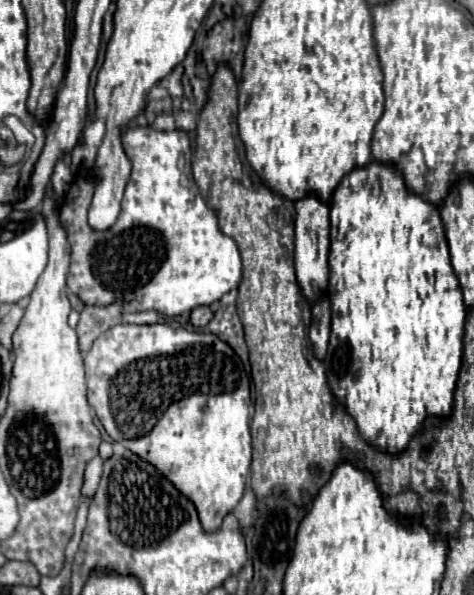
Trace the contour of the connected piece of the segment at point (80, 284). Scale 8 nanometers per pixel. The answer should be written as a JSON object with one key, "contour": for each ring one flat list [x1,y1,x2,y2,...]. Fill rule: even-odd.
{"contour":[[130,127,124,131,122,135,122,143,124,143,124,149,126,149,126,155,130,157,132,161,132,175,130,175,130,181,126,185,126,191,124,191,124,199,122,199,122,213,116,221,114,227,110,227,108,231,102,231,102,233,94,233,90,227,88,227,88,221,86,221,86,213,88,213,88,207,90,207,90,197,92,197,92,189,94,189,94,183,84,179,84,177,76,177,76,181,72,183,62,207,60,207,60,215,58,215,58,221,60,221,60,227,66,229,66,235,68,235,68,241,70,241,70,247,72,247,72,263,70,263,70,271,68,271,68,289,72,293,76,293,82,303,86,305,108,305,108,303,114,303,114,301,122,301,122,307,124,307,124,313,134,313,134,311,160,311,162,315,168,315,168,317,176,317,176,315,182,315,182,313,188,313,192,311,194,307,200,307,200,305,212,305,214,301,220,301,220,297,232,289,236,289,242,281,242,261,240,261,240,251,236,247,236,241,228,235,224,235,218,227,218,215,214,209,210,209,206,205,206,201,202,199,200,195,200,189,192,177,192,171,190,171,190,157,192,157,192,151,190,151,190,139,184,131,158,131,154,127],[180,157,184,157,184,169,178,167,178,161]]}

